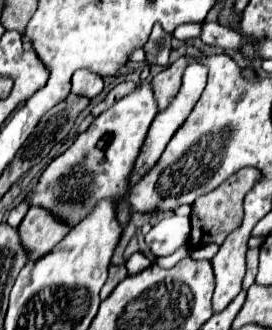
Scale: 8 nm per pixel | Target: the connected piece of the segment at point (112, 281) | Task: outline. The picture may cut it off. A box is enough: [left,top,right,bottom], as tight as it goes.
[100,266,128,298]

